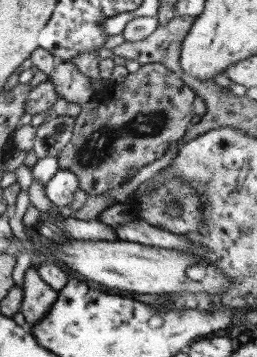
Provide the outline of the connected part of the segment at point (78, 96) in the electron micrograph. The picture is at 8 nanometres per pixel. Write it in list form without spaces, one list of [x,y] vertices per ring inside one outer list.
[[[58,61],[50,81],[60,97],[81,106],[95,94],[95,86],[92,86],[89,78],[81,74],[73,63]]]

